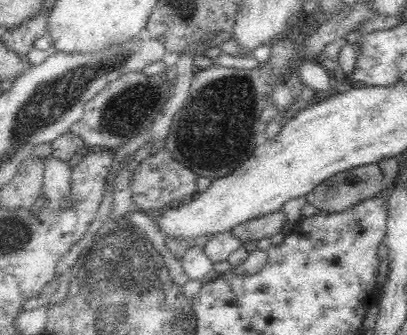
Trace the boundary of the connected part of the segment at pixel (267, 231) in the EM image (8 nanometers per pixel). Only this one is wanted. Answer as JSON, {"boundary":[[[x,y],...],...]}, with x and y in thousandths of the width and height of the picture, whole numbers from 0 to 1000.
{"boundary":[[[683,627],[582,672],[568,684],[568,693],[575,704],[590,710],[590,722],[600,725],[609,716],[661,710],[666,701],[686,696],[703,666],[703,639],[693,627]]]}

